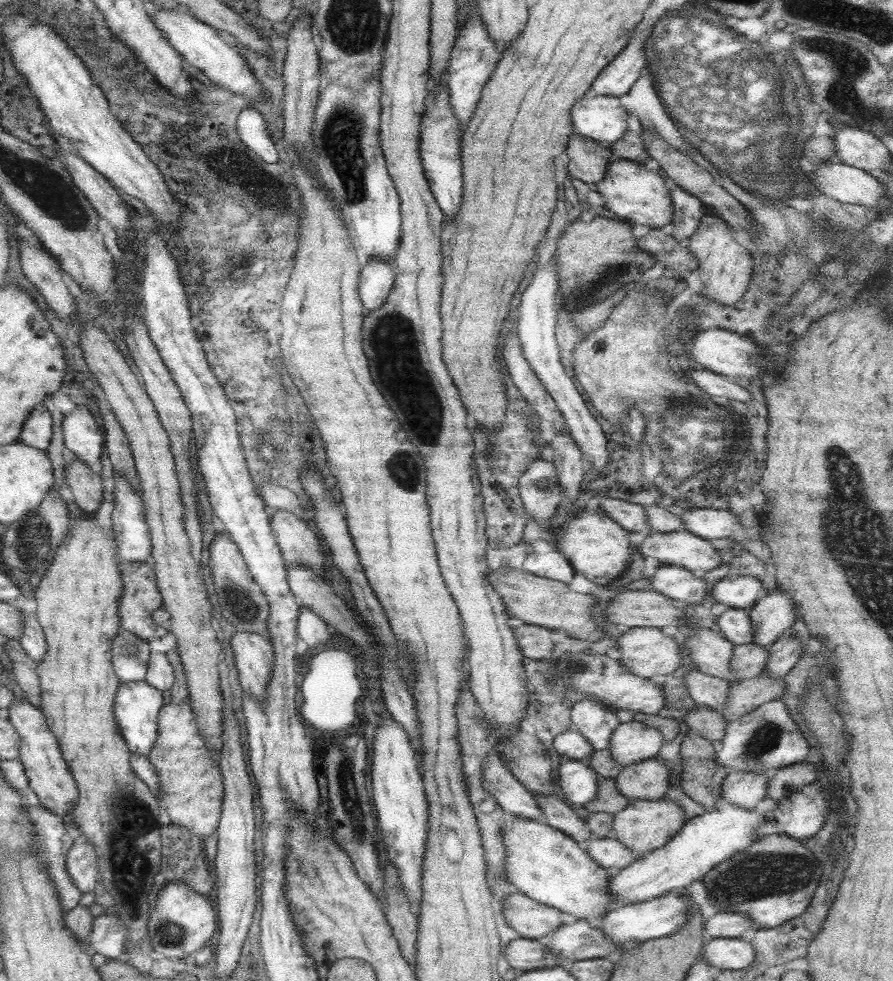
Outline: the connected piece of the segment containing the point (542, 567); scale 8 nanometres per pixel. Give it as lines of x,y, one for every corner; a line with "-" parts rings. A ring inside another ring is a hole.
534,551
526,554
521,569
529,574
555,580
555,582
562,582
563,584
568,584
576,574
568,560
557,551
540,554

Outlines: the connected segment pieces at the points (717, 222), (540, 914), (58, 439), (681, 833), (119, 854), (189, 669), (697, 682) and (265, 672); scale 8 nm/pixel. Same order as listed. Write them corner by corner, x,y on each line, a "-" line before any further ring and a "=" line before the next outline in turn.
705,211
697,228
689,237
686,247
697,263
699,280
703,284
700,295
722,306
737,303
750,281
753,267
752,256
747,249
731,238
724,220
=
516,892
500,902
498,920
507,923
521,938
537,940
561,926
559,911
=
47,395
45,400
43,400
42,405
46,408
51,419
51,436
49,439
49,444
45,448
47,452
47,459
51,463
52,468
52,478
54,479
54,483
52,484
50,489
60,489
61,487
65,487
65,478
64,478
64,460
61,456
61,450
64,448
62,441
62,419
64,417
63,414
59,412
57,408
55,408
51,402
51,395
=
720,799
715,810
703,812
686,821
667,844
643,857
633,857
629,849
611,836
586,840
585,853
596,866
611,875
607,884
610,903
606,906
606,910
611,911
620,905
645,902
667,893
685,890
691,882
701,880
716,864
731,858
735,852
745,850
755,838
761,838
756,833
757,824
760,822
767,823
765,814
757,815
753,808
747,811
=
73,512
72,523
70,524
70,531
67,538
63,540
61,544
55,550
55,554
51,564
47,567
47,570
40,578
39,584
35,587
33,597
36,602
36,620
39,626
42,628
42,633
45,641
44,653
40,656
38,663
36,663
36,673
39,685
39,704
38,708
43,713
44,721
47,723
48,729
53,733
53,736
58,742
61,756
67,764
69,772
75,781
77,789
76,799
71,809
71,820
75,823
77,830
85,836
87,843
91,843
91,847
95,849
95,857
97,857
98,866
98,879
103,883
105,891
111,895
111,899
114,902
114,908
112,914
114,914
126,928
126,941
124,942
125,950
124,955
131,955
133,949
137,947
144,938
148,938
148,914
149,914
149,888
151,888
151,880
153,876
159,872
160,864
160,836
159,836
159,824
157,822
159,808
157,807
158,798
153,794
147,785
135,776
135,773
131,770
128,758
130,752
127,745
120,735
118,726
115,724
115,719
112,713
113,697
115,691
119,686
120,680
115,676
110,663
110,646
112,638
117,634
117,631
121,630
119,626
119,612
117,612
116,606
119,600
121,592
122,580
117,570
116,558
114,557
116,546
112,535
104,533
93,519
91,514
82,514
=
93,321
80,325
77,332
87,370
101,387
103,396
111,407
108,410
103,405
98,406
105,434
103,452
106,453
107,460
111,461
113,473
129,483
142,500
150,538
152,575
162,606
169,614
165,629
175,639
175,646
165,654
174,674
174,681
169,689
169,703
188,701
197,734
204,746
212,754
219,754
222,745
223,704
217,664
222,647
211,627
211,605
204,585
197,577
200,568
195,565
195,560
189,553
190,545
183,529
180,488
175,478
174,460
166,432
145,391
111,337
103,334
103,329
=
695,668
683,673
682,679
685,690
695,705
710,708
720,714
727,696
729,682
699,672
=
235,631
229,640
242,694
260,701
272,665
272,644
267,637

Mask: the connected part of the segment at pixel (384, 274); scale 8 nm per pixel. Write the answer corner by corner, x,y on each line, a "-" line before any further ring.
369,258
359,271
357,283
357,294
365,314
382,307
393,281
389,262

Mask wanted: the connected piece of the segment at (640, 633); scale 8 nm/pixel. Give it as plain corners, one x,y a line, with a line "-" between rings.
630,628
616,640
616,649
619,651
618,661
627,672
647,679
673,672
685,654
680,641
663,636
657,628

